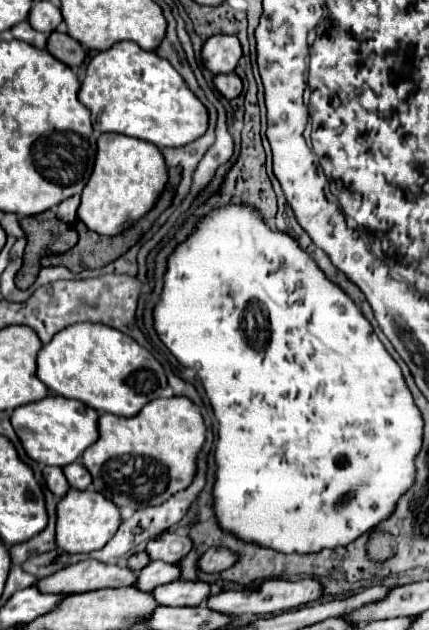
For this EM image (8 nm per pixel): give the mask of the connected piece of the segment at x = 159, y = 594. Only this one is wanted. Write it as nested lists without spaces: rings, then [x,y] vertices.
[[[177,580],[157,586],[153,596],[163,606],[199,606],[211,596],[211,584],[203,580]]]

